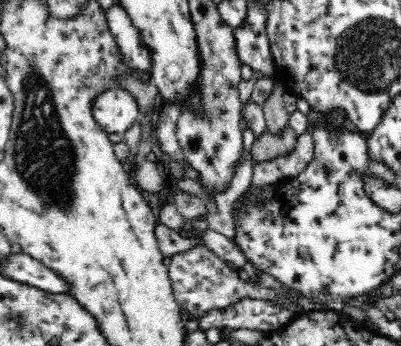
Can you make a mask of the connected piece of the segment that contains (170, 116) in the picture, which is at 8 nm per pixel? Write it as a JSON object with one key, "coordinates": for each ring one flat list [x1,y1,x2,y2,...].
{"coordinates":[[165,104,159,116,160,119,157,122,154,135,158,138,159,148,164,159,166,159,166,155,169,157,179,155,182,150,181,143,176,135,176,124,181,116,179,107]]}

